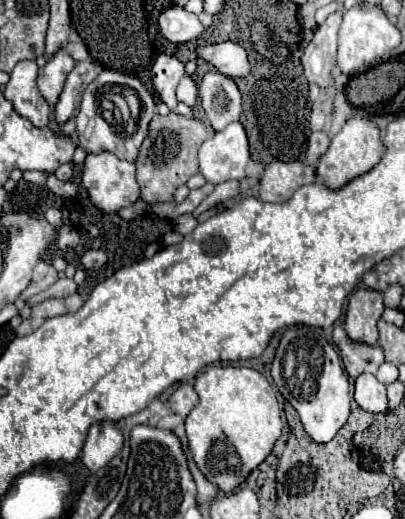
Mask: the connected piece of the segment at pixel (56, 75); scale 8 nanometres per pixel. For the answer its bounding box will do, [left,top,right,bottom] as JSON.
[37,46,75,108]

